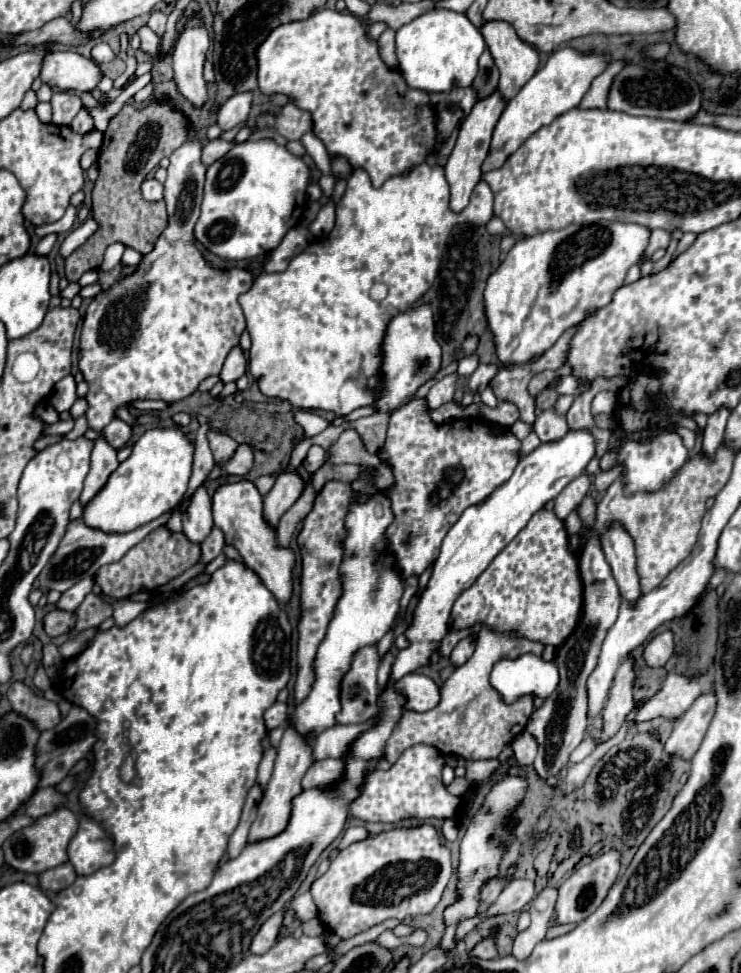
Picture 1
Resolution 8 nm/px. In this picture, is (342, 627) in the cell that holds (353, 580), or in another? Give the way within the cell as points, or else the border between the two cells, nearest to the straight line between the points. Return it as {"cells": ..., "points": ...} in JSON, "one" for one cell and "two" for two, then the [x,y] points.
{"cells":"one","points":[[357,603]]}

